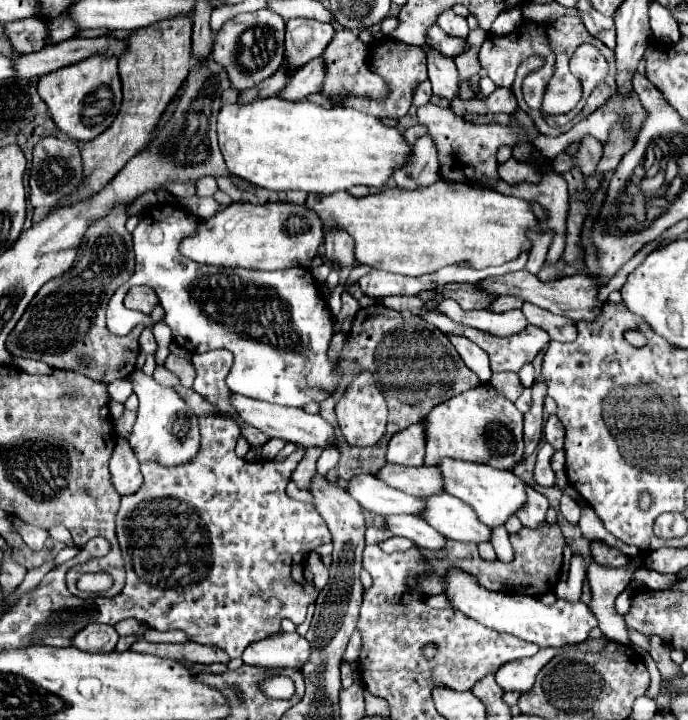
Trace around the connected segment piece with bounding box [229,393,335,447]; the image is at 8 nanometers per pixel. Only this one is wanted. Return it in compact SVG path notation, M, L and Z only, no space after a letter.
M231 393L229 395L229 403L233 405L233 409L237 409L239 417L253 425L255 429L259 429L261 433L265 433L267 437L279 437L291 443L297 443L301 447L329 447L333 445L333 427L321 417L321 415L309 415L303 409L293 409L293 407L285 407L285 405L273 405L267 401L257 401L251 397L241 397L239 393Z

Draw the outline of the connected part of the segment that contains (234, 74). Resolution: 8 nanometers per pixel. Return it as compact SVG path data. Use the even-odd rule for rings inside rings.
M259 9L255 13L241 13L229 19L219 29L213 45L213 59L227 69L231 85L243 91L277 71L285 51L283 37L285 37L285 21L277 13L269 9Z

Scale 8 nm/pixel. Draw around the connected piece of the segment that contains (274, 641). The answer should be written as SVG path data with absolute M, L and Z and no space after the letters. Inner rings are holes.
M281 633L261 639L243 653L243 661L261 667L293 667L299 669L309 659L309 641L297 633Z

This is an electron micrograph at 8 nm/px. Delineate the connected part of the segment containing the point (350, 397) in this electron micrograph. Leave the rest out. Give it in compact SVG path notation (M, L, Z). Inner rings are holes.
M361 371L353 377L351 385L343 391L341 401L337 403L335 413L341 433L349 445L373 445L381 439L385 429L385 399L373 383L373 375L369 371Z

